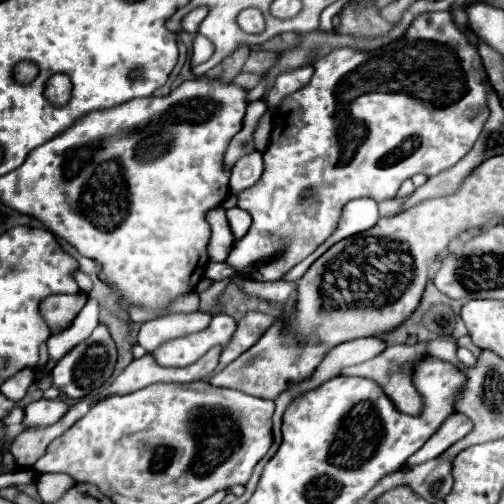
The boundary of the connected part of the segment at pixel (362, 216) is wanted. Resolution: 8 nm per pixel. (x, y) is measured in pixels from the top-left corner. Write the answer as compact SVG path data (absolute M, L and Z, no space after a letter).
M372 198L350 200L342 208L342 214L340 214L336 230L311 255L300 262L298 266L294 266L290 270L290 274L284 276L284 280L298 280L308 270L308 266L313 264L335 243L344 238L360 234L364 230L368 230L368 228L372 228L376 222L378 222L378 202L376 200L372 200Z

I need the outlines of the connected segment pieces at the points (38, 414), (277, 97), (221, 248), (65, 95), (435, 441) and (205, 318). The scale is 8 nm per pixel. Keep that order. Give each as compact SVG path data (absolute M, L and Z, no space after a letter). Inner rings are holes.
M38 400L24 408L24 428L40 428L40 426L52 426L60 420L62 414L66 414L68 406L60 400Z
M300 66L300 68L294 68L294 70L282 72L282 74L274 80L274 86L272 86L272 90L268 92L268 96L266 96L268 108L272 108L272 110L278 108L280 100L282 100L284 96L288 96L290 92L296 92L298 88L306 86L306 84L310 82L312 74L314 74L314 66Z
M218 206L208 212L206 220L211 227L208 256L212 262L226 262L234 243L234 236L226 218L226 210Z
M54 74L54 82L52 82L52 76L48 78L46 82L46 88L44 88L44 96L50 104L54 106L66 106L68 100L70 100L70 92L72 92L72 82L68 76L64 74ZM66 78L66 80L64 80Z
M456 412L454 416L450 416L450 420L446 420L446 424L442 424L442 428L406 464L408 466L418 466L422 462L438 458L454 442L458 442L460 438L464 438L470 430L472 430L472 422L464 414Z
M200 310L190 312L190 314L184 314L184 312L166 314L166 316L148 320L140 326L138 344L144 346L148 352L152 352L164 343L164 340L190 334L190 332L198 332L206 328L208 322L210 322L210 314L200 312Z

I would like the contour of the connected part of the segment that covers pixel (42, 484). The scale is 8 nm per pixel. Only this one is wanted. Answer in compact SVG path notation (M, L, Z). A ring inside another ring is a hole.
M40 474L40 478L36 480L36 488L38 494L42 498L42 502L54 502L64 494L64 484L76 484L68 474Z

